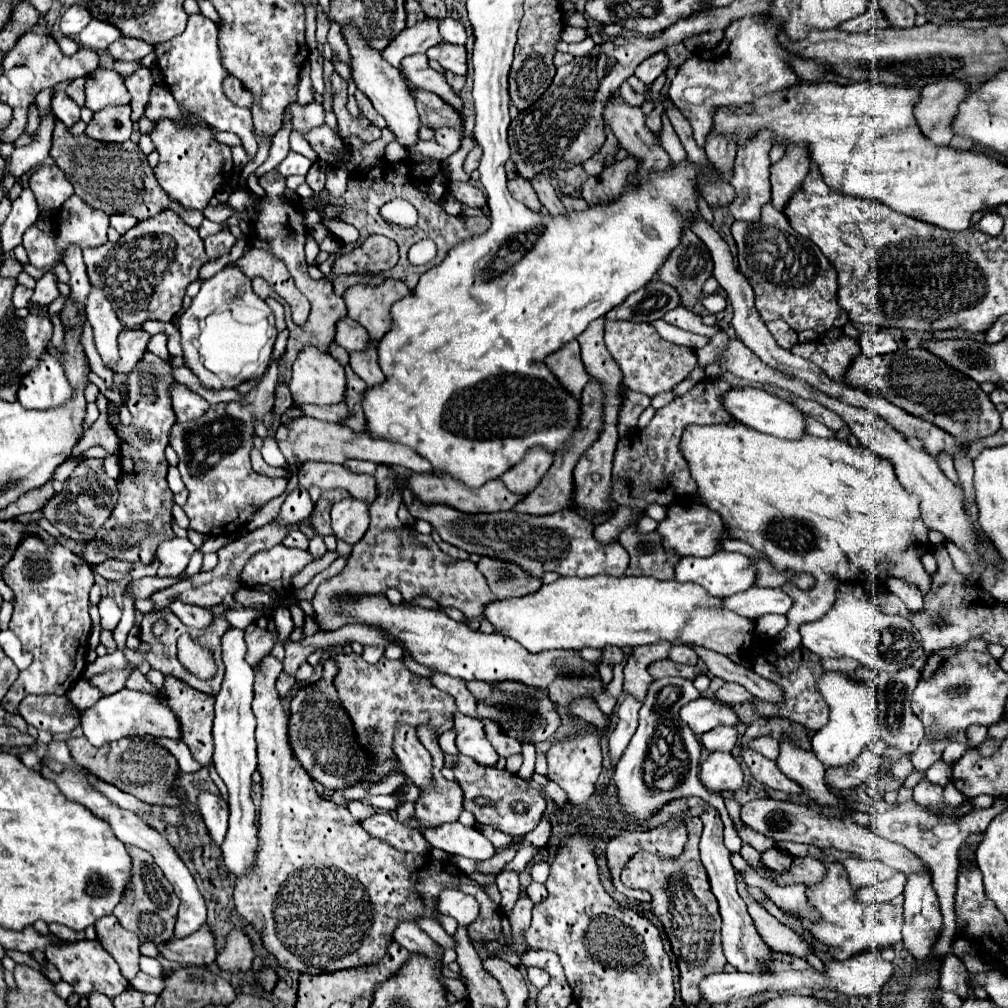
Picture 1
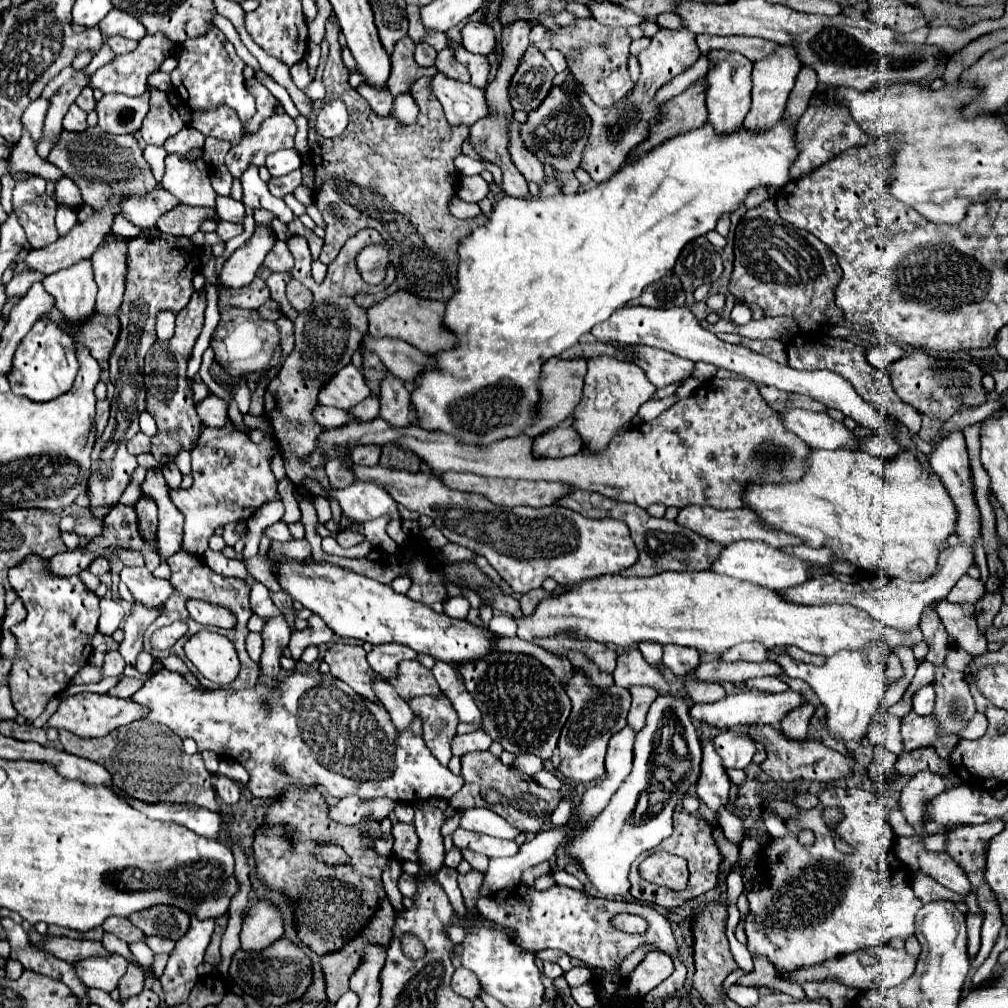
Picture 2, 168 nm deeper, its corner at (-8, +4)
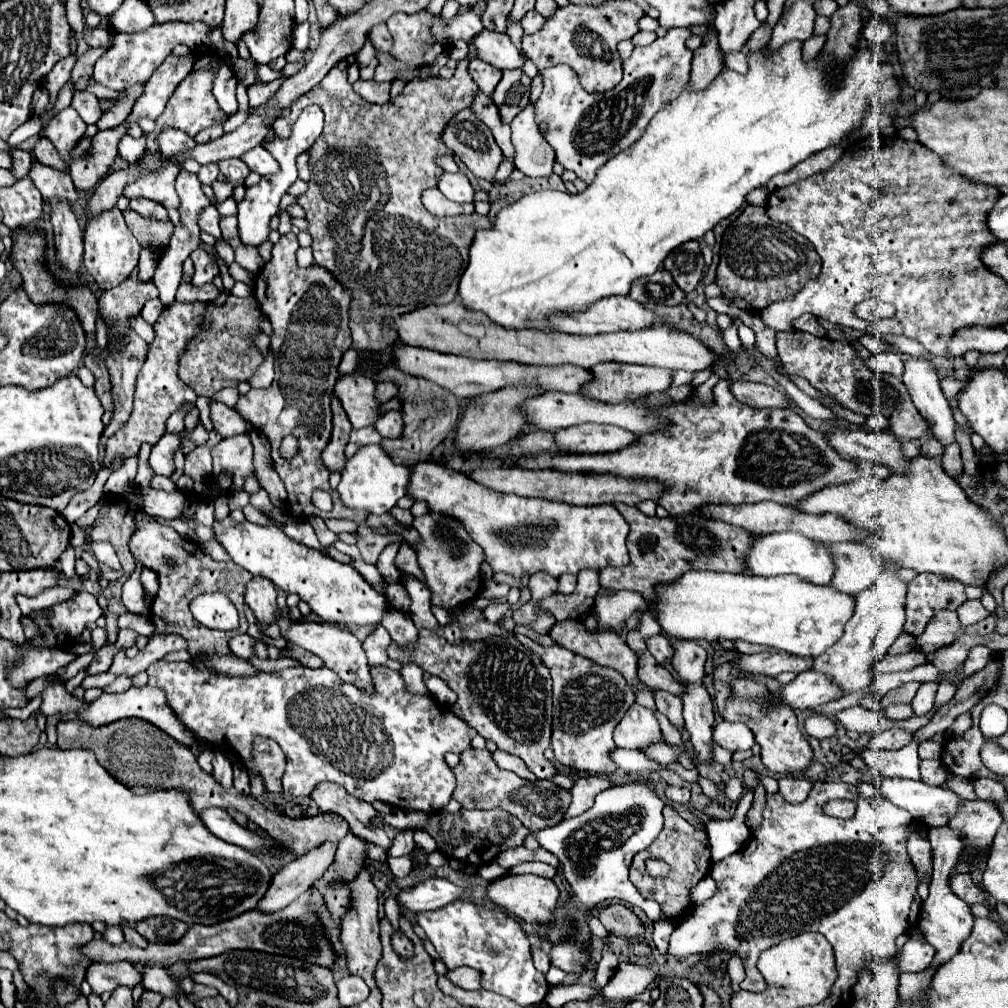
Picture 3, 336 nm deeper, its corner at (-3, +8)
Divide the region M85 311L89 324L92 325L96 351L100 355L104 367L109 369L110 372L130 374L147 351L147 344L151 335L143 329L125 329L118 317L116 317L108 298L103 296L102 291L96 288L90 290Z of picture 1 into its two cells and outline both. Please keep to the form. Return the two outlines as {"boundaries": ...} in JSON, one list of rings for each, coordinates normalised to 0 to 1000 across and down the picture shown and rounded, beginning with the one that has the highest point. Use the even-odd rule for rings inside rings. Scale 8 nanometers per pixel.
{"boundaries":[[[[95,286],[89,288],[84,309],[88,321],[91,322],[95,348],[99,352],[103,364],[112,369],[113,364],[117,363],[119,358],[118,333],[124,325],[115,314],[107,296]]],[[[142,326],[121,327],[117,340],[119,358],[113,369],[129,371],[146,348],[149,335],[150,332]]]]}

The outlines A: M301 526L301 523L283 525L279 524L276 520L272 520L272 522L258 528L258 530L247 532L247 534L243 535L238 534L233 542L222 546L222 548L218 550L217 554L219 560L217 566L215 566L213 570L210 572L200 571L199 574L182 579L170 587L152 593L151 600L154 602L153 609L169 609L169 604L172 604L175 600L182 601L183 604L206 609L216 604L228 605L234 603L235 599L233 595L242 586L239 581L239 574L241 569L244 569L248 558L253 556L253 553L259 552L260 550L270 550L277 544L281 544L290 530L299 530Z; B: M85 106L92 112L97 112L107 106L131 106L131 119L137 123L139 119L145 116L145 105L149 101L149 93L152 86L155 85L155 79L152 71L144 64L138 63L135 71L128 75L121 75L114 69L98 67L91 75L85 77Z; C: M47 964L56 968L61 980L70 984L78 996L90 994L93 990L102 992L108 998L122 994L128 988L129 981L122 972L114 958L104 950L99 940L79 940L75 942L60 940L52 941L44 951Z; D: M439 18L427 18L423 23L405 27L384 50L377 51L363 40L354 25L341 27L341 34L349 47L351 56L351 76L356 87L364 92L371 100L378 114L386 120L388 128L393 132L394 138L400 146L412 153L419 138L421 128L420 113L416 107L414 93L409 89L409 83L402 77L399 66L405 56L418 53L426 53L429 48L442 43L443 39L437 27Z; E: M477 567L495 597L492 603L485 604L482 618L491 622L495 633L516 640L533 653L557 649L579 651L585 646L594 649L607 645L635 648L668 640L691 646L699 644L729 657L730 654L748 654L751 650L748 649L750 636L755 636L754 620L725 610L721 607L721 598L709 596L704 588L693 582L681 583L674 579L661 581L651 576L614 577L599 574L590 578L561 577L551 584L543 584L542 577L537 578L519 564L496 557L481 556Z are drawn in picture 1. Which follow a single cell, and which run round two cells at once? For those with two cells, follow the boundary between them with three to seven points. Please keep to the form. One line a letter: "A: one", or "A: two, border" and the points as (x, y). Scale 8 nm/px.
A: one
B: two, border (123, 75), (123, 84), (130, 97), (129, 104)
C: one
D: two, border (379, 51), (379, 54), (386, 61), (393, 67), (398, 68)
E: two, border (543, 584), (536, 591), (526, 595), (495, 599)

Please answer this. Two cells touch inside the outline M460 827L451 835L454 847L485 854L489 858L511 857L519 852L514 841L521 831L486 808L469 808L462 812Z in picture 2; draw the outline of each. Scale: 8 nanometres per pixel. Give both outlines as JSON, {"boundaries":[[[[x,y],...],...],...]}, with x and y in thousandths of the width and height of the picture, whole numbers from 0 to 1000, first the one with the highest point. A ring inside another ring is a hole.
{"boundaries":[[[[476,801],[460,804],[455,818],[460,823],[480,826],[488,830],[496,830],[508,834],[517,826],[515,821],[508,819],[497,810],[492,809],[487,804]]],[[[454,821],[447,828],[450,833],[450,840],[468,843],[472,846],[481,847],[485,851],[507,850],[515,845],[515,839],[511,834],[488,830],[480,826],[460,823]]]]}

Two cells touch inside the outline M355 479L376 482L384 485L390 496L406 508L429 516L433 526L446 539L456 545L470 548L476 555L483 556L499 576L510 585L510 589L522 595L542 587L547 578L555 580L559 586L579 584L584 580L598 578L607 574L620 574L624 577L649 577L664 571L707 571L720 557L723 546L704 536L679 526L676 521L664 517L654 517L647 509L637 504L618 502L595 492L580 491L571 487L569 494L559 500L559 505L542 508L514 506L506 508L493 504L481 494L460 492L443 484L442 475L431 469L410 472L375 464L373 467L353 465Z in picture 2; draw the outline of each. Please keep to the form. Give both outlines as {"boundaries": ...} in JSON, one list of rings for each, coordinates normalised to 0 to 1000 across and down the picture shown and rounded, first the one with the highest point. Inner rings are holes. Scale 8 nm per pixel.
{"boundaries":[[[[372,460],[370,463],[350,461],[352,475],[373,478],[381,481],[387,492],[403,504],[426,512],[430,522],[442,535],[452,541],[466,544],[472,551],[479,552],[495,571],[506,580],[506,584],[518,590],[538,582],[543,573],[551,575],[555,581],[562,582],[574,579],[579,575],[593,573],[602,569],[614,569],[617,565],[627,563],[633,557],[633,546],[627,537],[623,521],[610,514],[580,514],[577,510],[559,502],[527,504],[527,502],[510,502],[502,504],[489,500],[477,490],[456,488],[439,480],[438,471],[428,465],[407,468],[394,464]]],[[[566,483],[564,490],[555,496],[555,501],[565,504],[580,514],[610,514],[623,521],[634,553],[631,560],[614,567],[619,572],[644,572],[659,566],[705,565],[708,557],[714,553],[714,547],[717,546],[715,540],[702,536],[684,524],[674,522],[671,517],[645,512],[642,505],[635,504],[632,500],[613,498],[590,488],[575,487],[575,484]]]]}

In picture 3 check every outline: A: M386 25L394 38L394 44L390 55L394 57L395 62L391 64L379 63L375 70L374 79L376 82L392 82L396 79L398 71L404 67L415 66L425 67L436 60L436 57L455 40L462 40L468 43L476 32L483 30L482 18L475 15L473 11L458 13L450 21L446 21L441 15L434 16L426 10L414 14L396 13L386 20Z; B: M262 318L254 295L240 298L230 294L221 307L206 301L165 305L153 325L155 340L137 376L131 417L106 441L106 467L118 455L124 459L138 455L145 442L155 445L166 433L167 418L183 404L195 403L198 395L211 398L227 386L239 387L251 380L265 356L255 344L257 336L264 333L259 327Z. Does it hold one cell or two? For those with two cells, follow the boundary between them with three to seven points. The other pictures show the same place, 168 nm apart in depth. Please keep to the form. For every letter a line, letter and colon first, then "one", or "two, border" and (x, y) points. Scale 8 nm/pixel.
A: one
B: two, border (208, 303), (201, 331), (183, 349), (177, 364), (178, 377), (197, 395)

